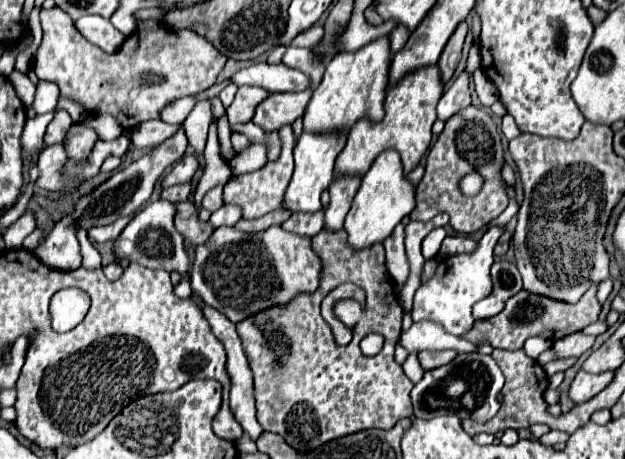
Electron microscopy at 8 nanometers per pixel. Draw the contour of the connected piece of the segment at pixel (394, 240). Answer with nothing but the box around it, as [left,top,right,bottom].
[383,224,409,286]

